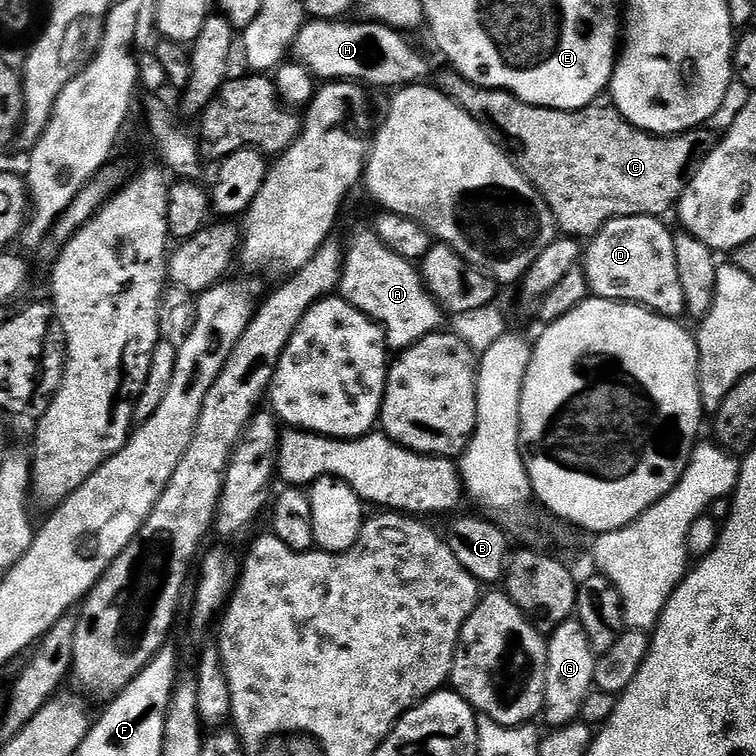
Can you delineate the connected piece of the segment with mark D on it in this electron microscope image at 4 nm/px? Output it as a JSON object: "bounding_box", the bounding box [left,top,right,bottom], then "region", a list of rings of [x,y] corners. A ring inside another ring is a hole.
{"bounding_box":[582,216,685,318],"region":[[[655,216],[614,218],[587,241],[582,252],[582,267],[588,279],[588,291],[601,300],[619,300],[625,304],[639,304],[660,316],[680,318],[685,315],[682,282],[678,282],[678,262],[674,262],[674,232]]]}

